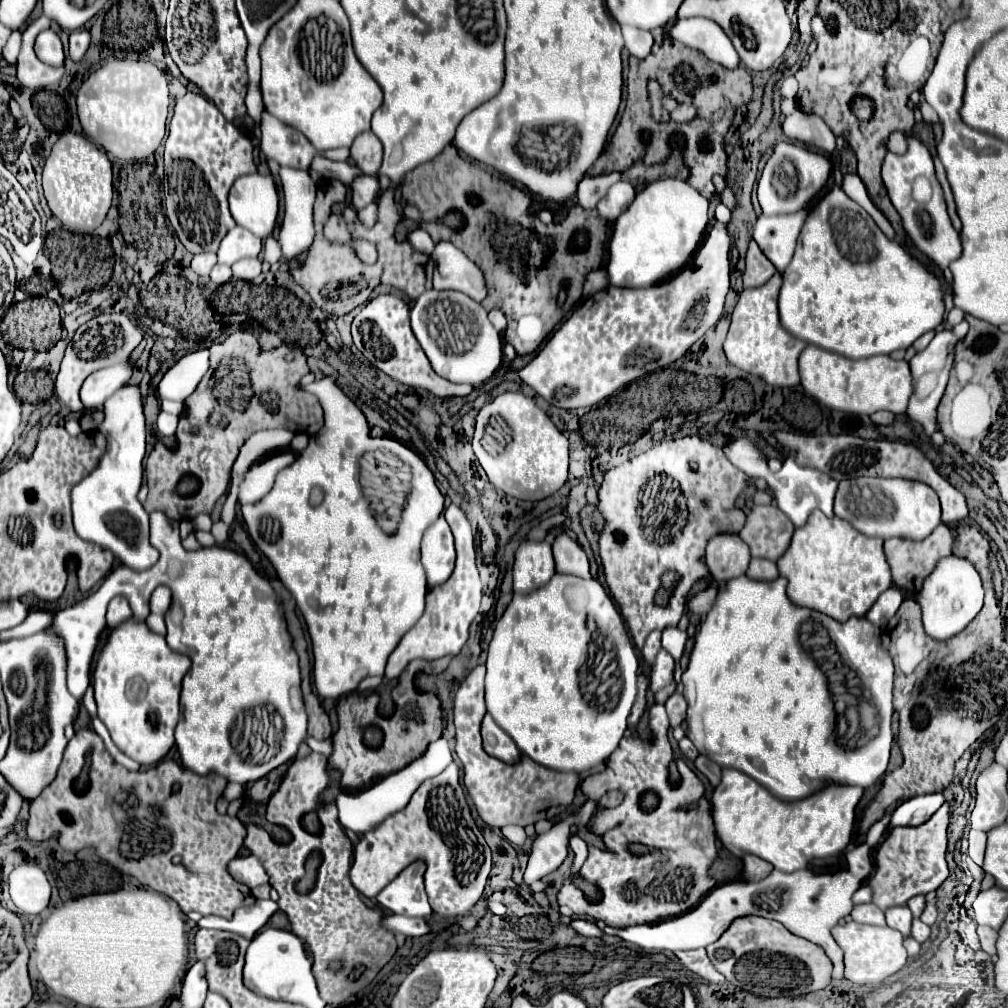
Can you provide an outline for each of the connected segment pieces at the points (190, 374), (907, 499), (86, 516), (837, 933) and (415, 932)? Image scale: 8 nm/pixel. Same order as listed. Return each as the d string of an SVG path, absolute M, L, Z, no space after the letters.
M207 349L189 353L165 373L163 381L159 383L159 391L166 391L166 399L185 403L185 399L201 383L201 377L207 373L207 369L209 369Z
M857 477L839 483L835 515L849 521L869 537L925 539L941 523L941 509L935 491L919 481L895 481L881 477Z
M123 387L105 403L105 419L99 431L105 433L107 451L103 453L97 469L81 479L71 491L73 503L73 525L75 533L97 543L129 565L135 571L147 569L147 513L137 501L139 487L143 483L143 457L145 457L145 425L139 387Z
M887 917L885 925L861 925L849 921L845 925L833 927L833 937L839 947L845 951L845 979L867 985L867 983L881 983L893 973L897 973L907 963L907 949L903 947L903 935L895 929L889 929Z
M383 915L381 925L391 933L401 933L405 937L421 937L429 933L429 927L423 919L409 919L405 915Z

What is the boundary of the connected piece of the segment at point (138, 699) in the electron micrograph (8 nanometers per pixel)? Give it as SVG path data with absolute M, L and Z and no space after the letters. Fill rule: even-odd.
M127 619L125 623L111 629L111 633L105 639L105 645L99 653L95 671L93 671L93 687L95 687L95 701L97 701L97 715L107 725L111 739L115 745L135 759L141 765L157 765L173 747L173 731L181 715L179 707L179 695L181 695L181 681L185 673L189 671L189 657L175 653L169 649L163 635L153 633L145 621L139 619Z

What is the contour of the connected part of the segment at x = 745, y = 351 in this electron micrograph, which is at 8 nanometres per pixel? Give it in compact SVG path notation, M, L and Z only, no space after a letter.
M775 273L763 287L745 289L739 295L735 311L731 315L731 327L725 339L725 355L735 367L755 377L761 377L767 385L795 387L799 385L797 359L807 345L805 341L795 339L781 327L777 313L779 289L781 289L781 275Z

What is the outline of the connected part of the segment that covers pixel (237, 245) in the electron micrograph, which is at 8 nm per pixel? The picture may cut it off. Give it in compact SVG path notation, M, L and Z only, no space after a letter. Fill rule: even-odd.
M235 227L221 241L221 247L217 251L219 263L233 265L245 257L259 257L261 247L263 247L263 243L259 237L255 237L253 233L249 233L243 227Z

